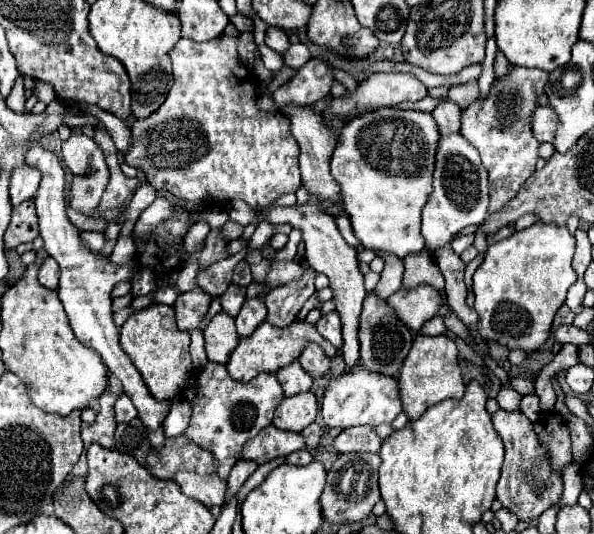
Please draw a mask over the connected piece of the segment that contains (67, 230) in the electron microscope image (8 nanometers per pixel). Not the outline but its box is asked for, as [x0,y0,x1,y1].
[25,139,171,429]

